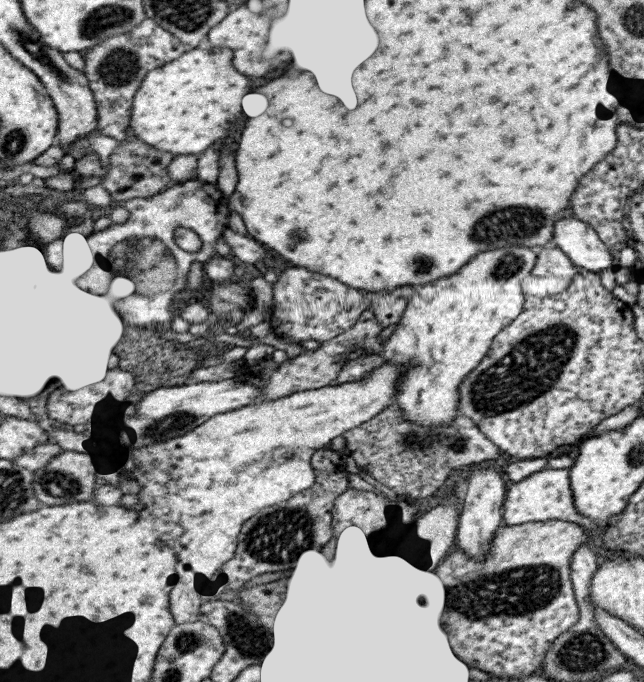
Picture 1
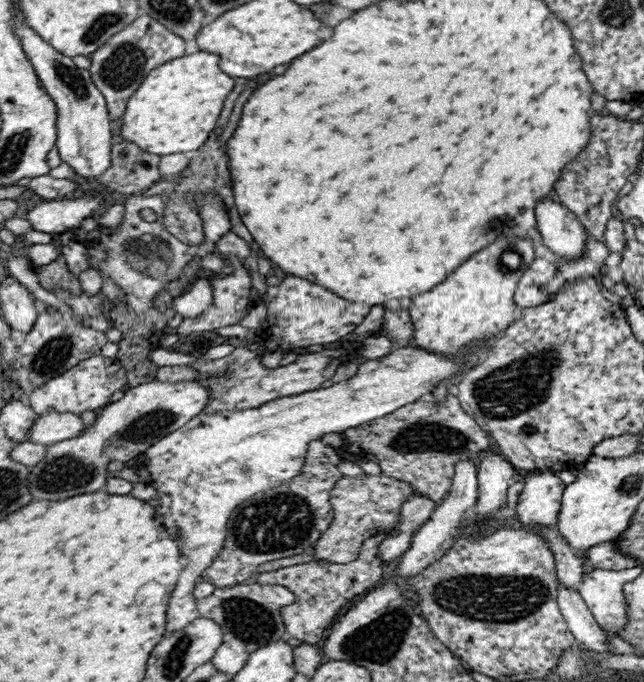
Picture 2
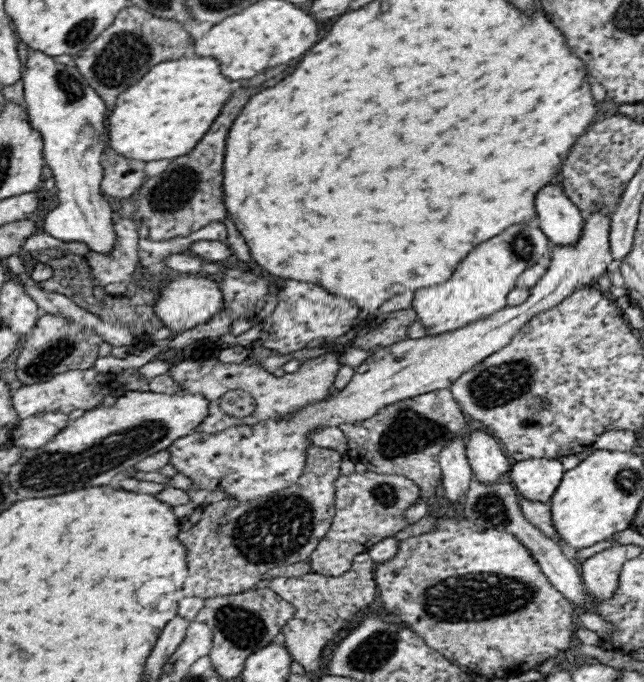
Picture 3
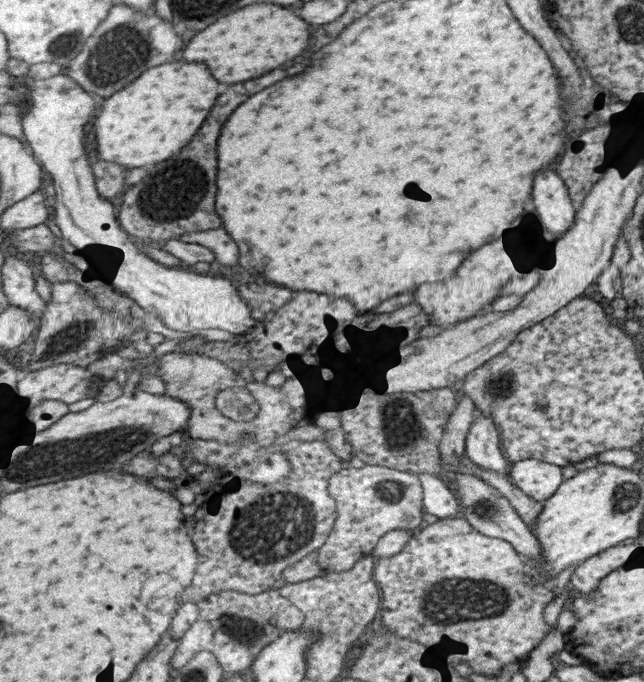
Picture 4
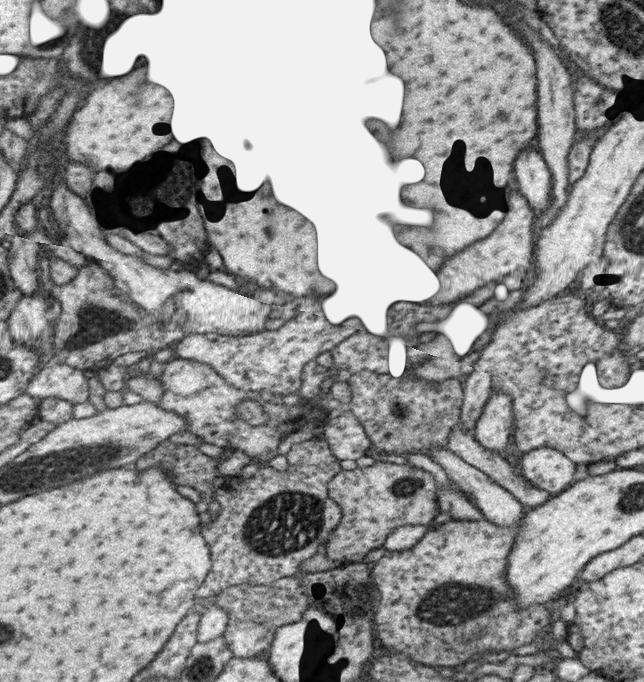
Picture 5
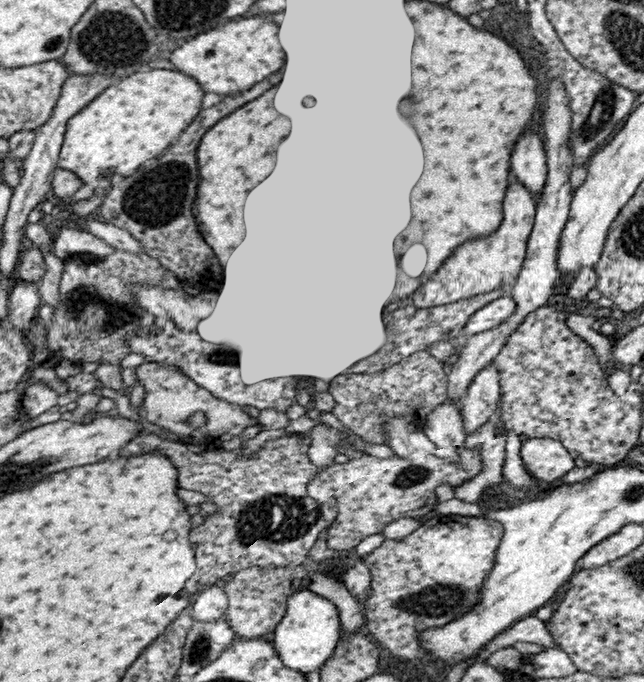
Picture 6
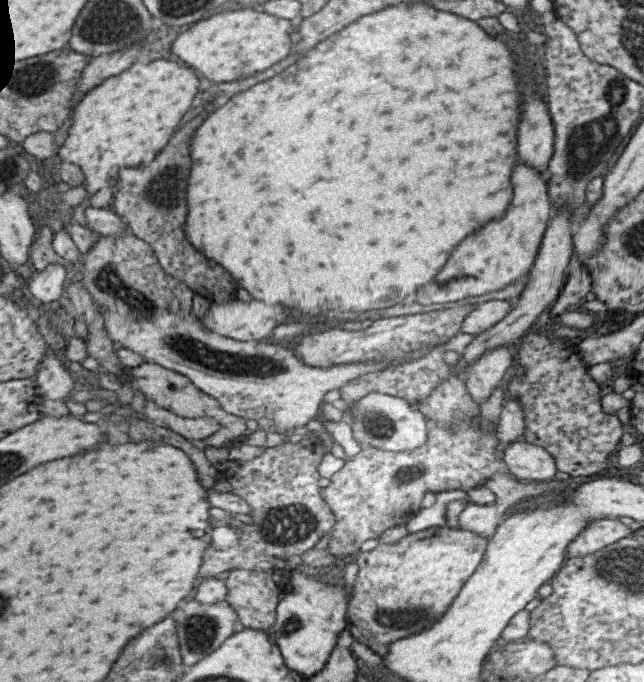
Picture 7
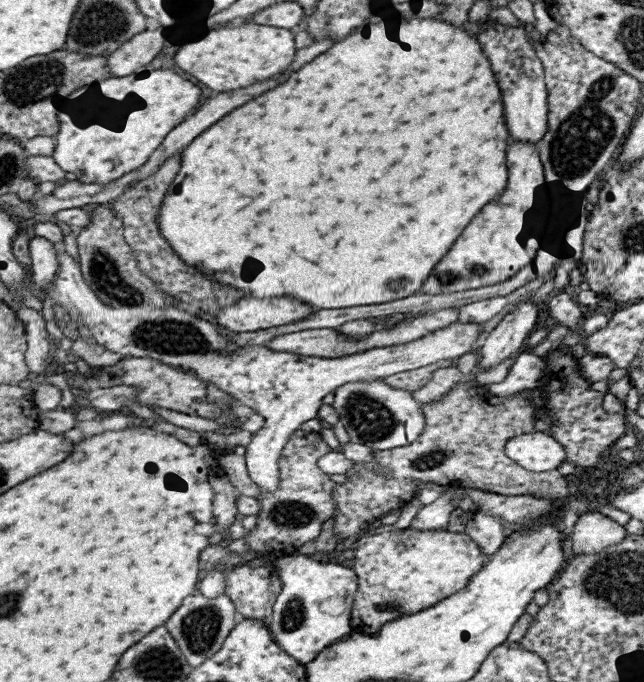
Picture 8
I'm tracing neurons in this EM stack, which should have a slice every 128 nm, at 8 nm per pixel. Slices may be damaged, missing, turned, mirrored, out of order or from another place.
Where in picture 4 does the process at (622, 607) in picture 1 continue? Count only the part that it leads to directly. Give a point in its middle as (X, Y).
(586, 576)

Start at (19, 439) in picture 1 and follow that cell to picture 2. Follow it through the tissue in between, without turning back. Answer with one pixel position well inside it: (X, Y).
(17, 419)

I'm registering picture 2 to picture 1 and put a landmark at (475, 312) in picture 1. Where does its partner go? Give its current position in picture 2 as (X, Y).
(475, 318)

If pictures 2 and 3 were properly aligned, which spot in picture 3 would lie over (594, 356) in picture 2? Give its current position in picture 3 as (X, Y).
(594, 348)

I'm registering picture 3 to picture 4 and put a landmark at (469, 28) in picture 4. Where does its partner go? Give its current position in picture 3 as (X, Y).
(461, 24)

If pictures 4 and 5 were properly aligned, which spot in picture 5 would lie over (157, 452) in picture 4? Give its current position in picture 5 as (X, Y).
(168, 459)

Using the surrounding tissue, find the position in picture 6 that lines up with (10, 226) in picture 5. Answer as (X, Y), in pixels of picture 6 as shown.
(12, 232)

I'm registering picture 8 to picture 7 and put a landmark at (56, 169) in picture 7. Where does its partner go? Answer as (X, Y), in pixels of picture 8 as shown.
(48, 171)

